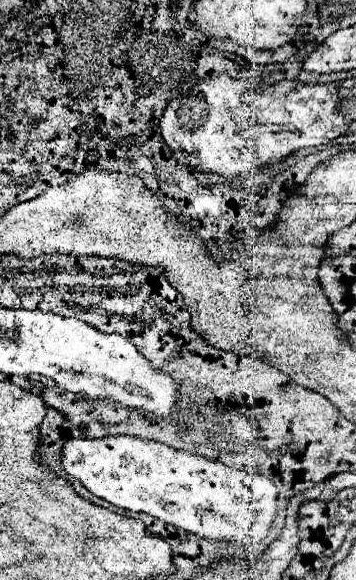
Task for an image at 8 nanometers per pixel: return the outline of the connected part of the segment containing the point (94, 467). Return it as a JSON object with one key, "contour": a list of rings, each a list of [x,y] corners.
{"contour":[[[104,437],[104,439],[68,439],[60,451],[60,463],[64,471],[78,479],[90,493],[106,499],[114,507],[148,513],[168,525],[174,525],[184,531],[192,531],[198,537],[210,541],[234,541],[234,535],[240,537],[242,547],[256,547],[262,539],[268,537],[270,527],[276,515],[278,489],[260,473],[244,473],[232,467],[226,467],[218,461],[208,461],[206,457],[170,449],[168,445],[156,441],[140,441],[134,437]]]}

